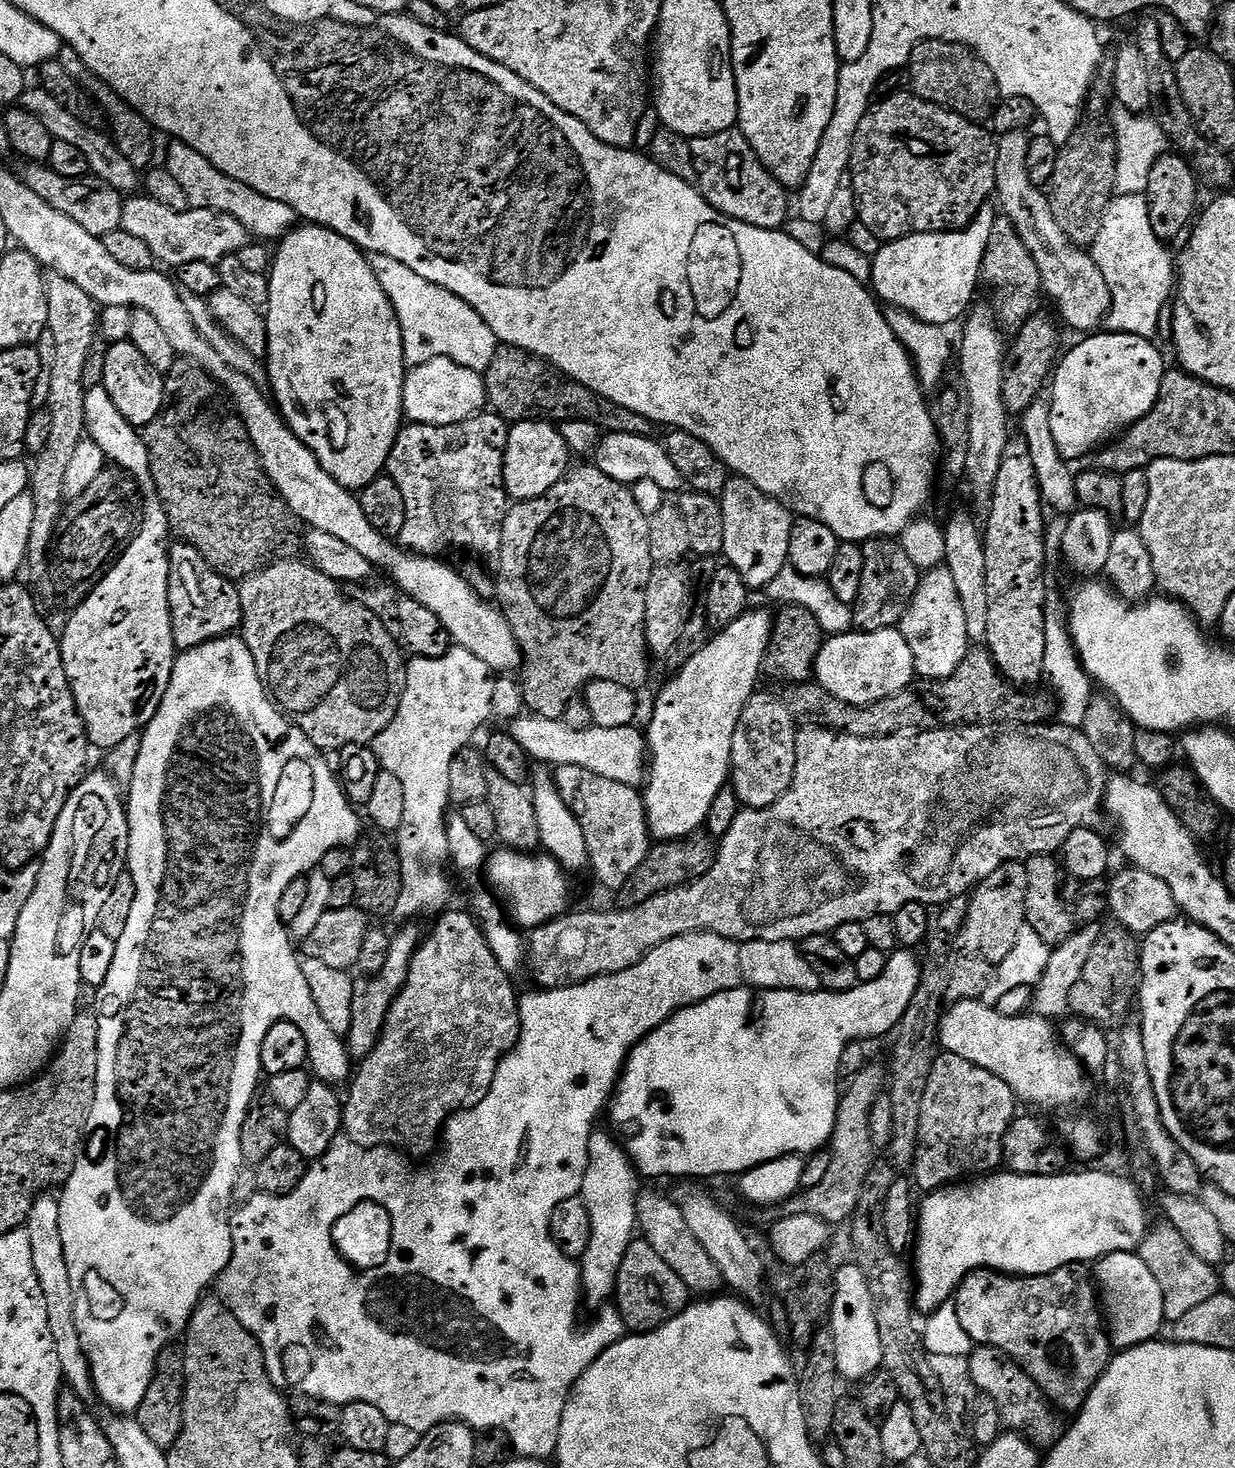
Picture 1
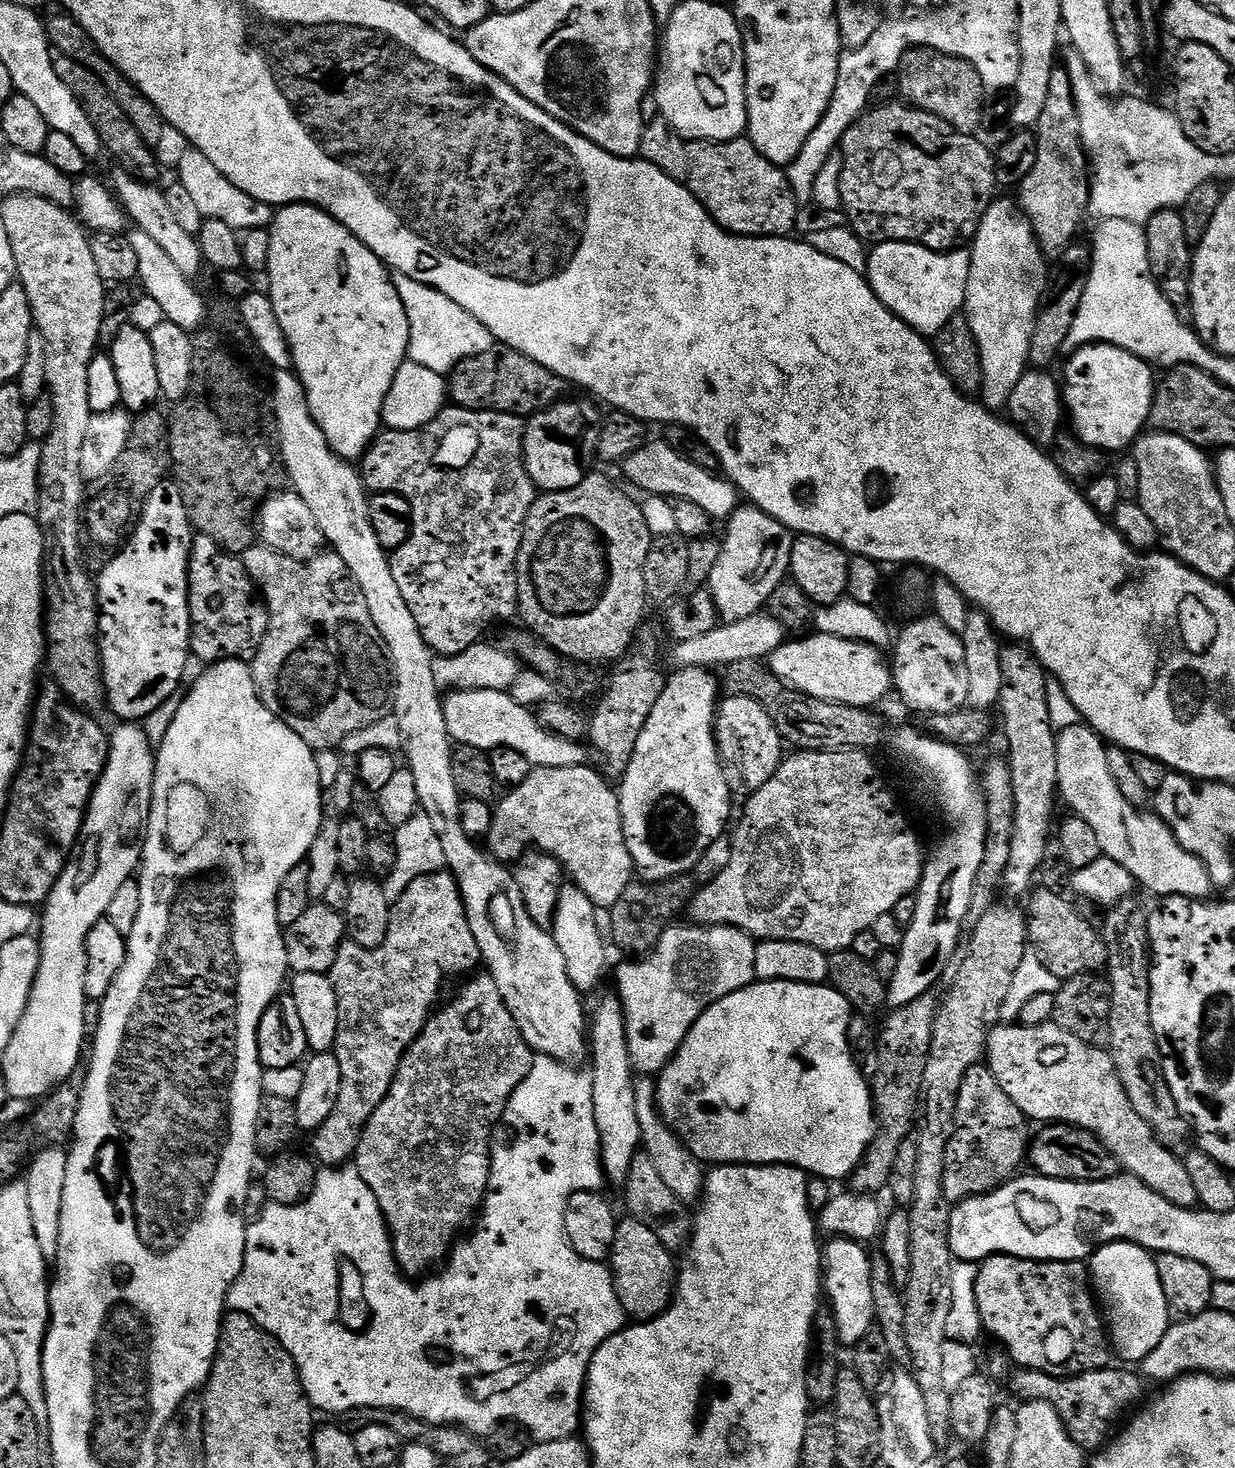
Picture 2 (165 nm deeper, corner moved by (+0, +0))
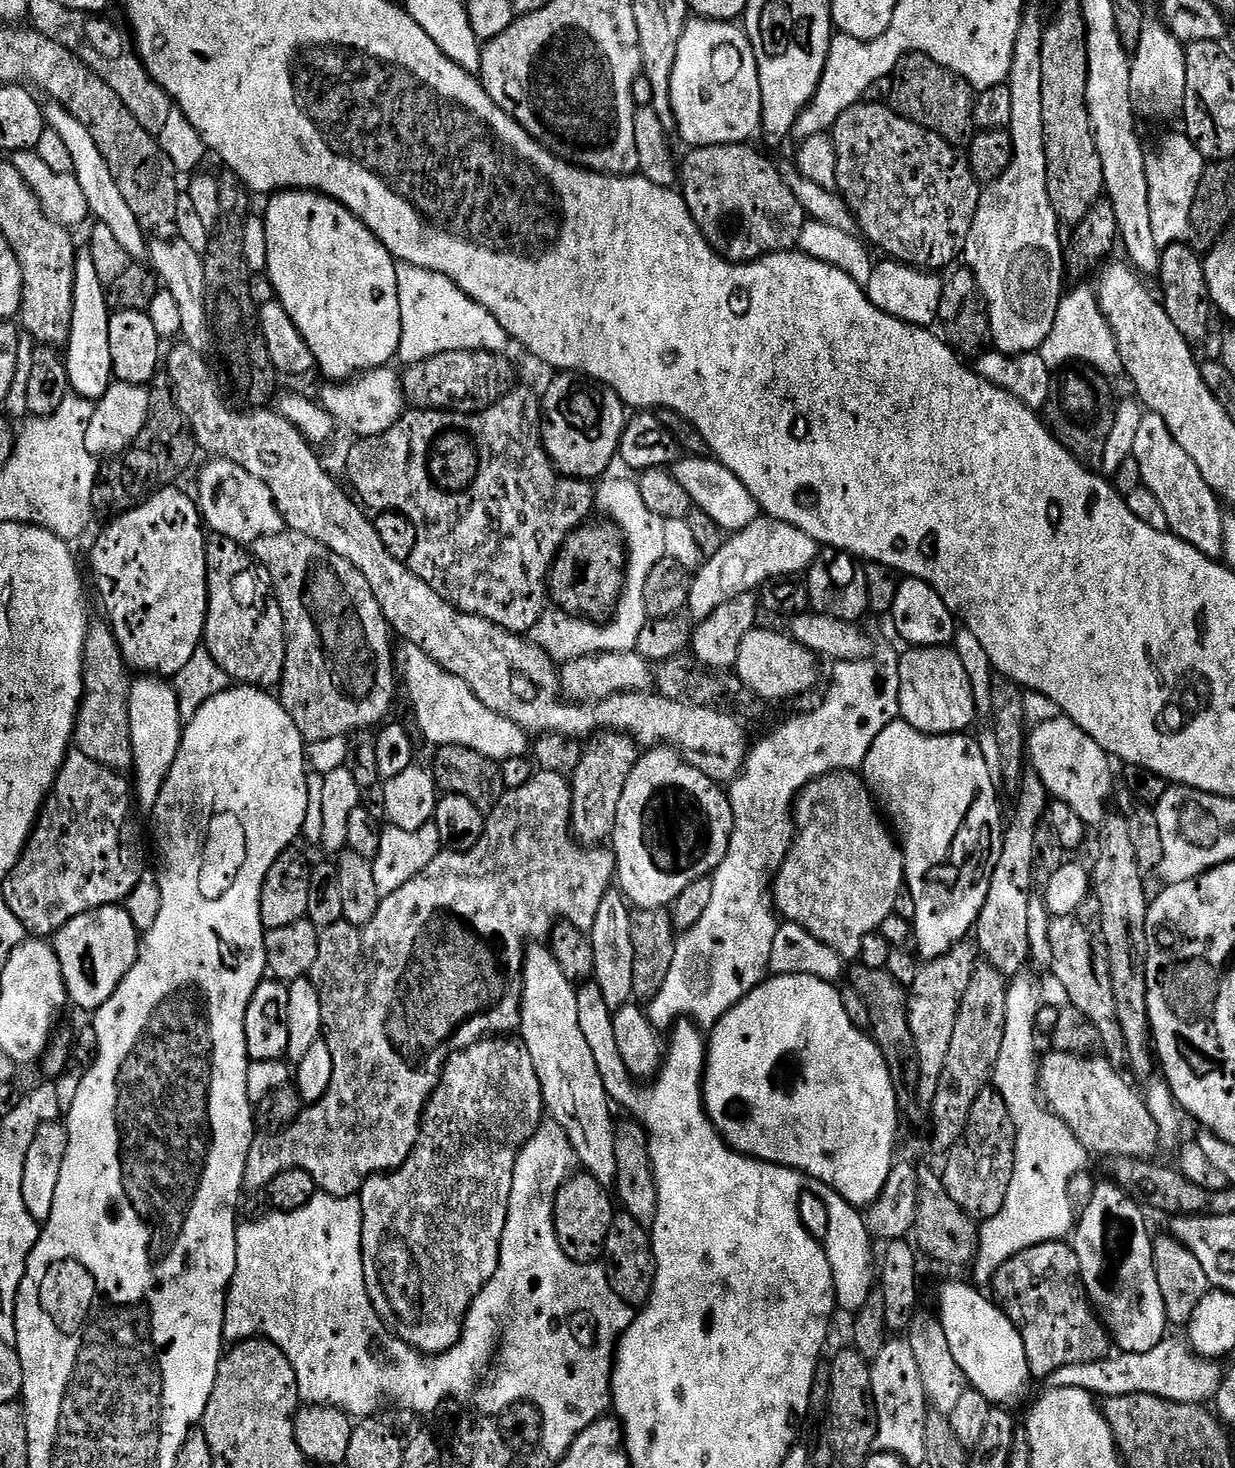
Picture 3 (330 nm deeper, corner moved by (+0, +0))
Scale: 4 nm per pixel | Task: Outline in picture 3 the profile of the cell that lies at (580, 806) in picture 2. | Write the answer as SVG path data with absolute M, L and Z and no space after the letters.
M537 771L531 778L530 782L526 782L526 786L518 786L505 791L504 797L498 802L498 806L487 813L486 823L484 825L484 833L478 842L478 846L474 846L468 852L449 852L442 850L434 858L434 862L430 862L430 866L426 866L426 870L422 870L422 874L418 874L414 878L410 878L410 882L406 882L406 886L402 886L398 890L394 890L394 894L383 897L378 906L377 913L370 922L365 925L352 925L345 922L335 924L329 928L323 929L320 933L320 941L318 942L318 958L314 958L314 966L310 973L312 985L318 990L318 998L322 1002L322 1022L324 1030L322 1039L326 1042L326 1046L330 1046L330 1058L334 1058L334 1078L330 1090L326 1090L326 1094L316 1104L309 1104L304 1111L300 1113L298 1119L295 1120L289 1128L281 1128L273 1131L271 1134L260 1134L252 1141L252 1149L246 1158L246 1174L244 1175L243 1191L248 1194L256 1194L261 1190L267 1189L268 1183L278 1174L282 1174L291 1168L298 1170L306 1170L306 1174L310 1174L314 1178L317 1189L326 1196L356 1196L367 1180L372 1176L379 1176L389 1172L395 1172L397 1168L401 1168L406 1162L406 1158L410 1158L410 1154L414 1150L414 1146L418 1142L418 1134L420 1133L420 1120L424 1116L424 1107L428 1104L428 1099L432 1096L432 1091L440 1085L440 1075L444 1072L446 1062L456 1052L460 1052L463 1048L474 1046L478 1041L485 1038L496 1038L501 1034L512 1034L519 1029L520 1026L520 1007L522 1006L522 996L524 994L524 950L529 942L540 942L545 938L551 937L552 927L559 924L562 920L568 920L575 928L581 932L591 933L594 926L594 918L598 918L598 906L602 906L602 898L606 898L606 894L613 891L614 881L616 880L616 857L607 847L604 846L585 846L579 843L572 834L572 785L569 777L562 774L550 774L549 772Z

